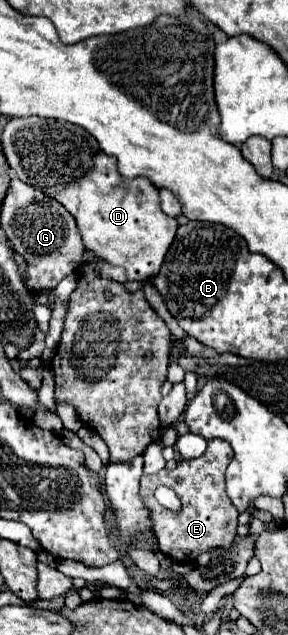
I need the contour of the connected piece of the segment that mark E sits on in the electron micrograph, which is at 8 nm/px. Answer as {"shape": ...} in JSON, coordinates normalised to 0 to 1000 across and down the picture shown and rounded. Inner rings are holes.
{"shape":[[[740,690],[705,718],[628,724],[601,740],[566,737],[545,746],[497,746],[490,753],[490,787],[517,800],[531,819],[531,838],[552,854],[552,866],[573,876],[594,876],[608,885],[677,885],[691,872],[719,869],[726,863],[795,863],[823,847],[823,813],[809,791],[795,791],[785,776],[781,745],[795,728],[809,721],[809,709],[795,696]],[[552,765],[587,765],[608,772],[615,784],[628,787],[628,803],[601,806],[566,800],[531,775]]]}

